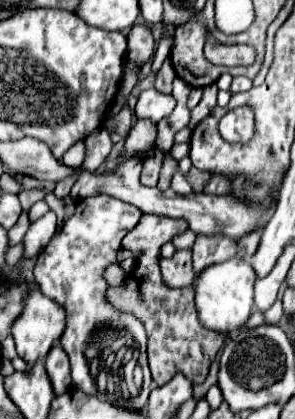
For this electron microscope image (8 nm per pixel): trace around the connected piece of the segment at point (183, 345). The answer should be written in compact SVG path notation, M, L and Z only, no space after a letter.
M144 214L136 224L136 228L130 230L122 240L124 250L140 252L140 256L136 258L136 266L120 286L108 286L106 290L106 300L118 312L134 314L144 324L148 336L148 364L152 378L158 386L172 380L174 374L178 372L186 374L186 378L190 378L194 384L200 384L206 378L212 360L216 358L218 350L224 344L224 334L208 330L200 324L193 286L171 289L162 284L158 268L160 248L186 230L188 230L186 220L176 220L158 214Z

